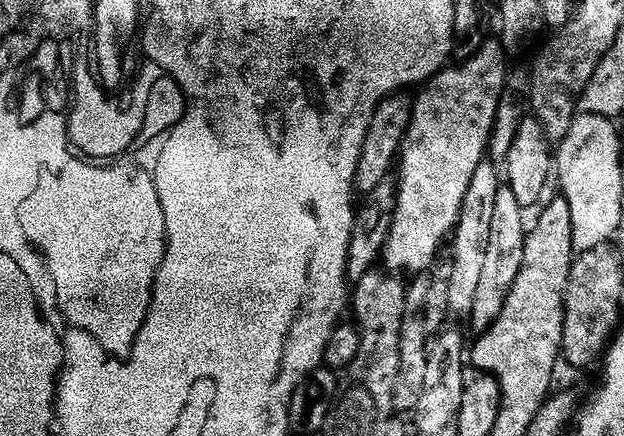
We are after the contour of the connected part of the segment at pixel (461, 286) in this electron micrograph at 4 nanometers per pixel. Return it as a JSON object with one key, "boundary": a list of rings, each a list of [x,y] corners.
{"boundary":[[[493,161],[481,163],[479,169],[475,169],[475,177],[471,177],[471,185],[467,185],[467,197],[463,197],[461,215],[457,218],[455,234],[451,239],[453,260],[451,260],[451,281],[447,287],[447,305],[449,306],[450,316],[468,317],[475,305],[475,292],[483,273],[483,264],[487,258],[487,241],[491,241],[491,220],[495,209],[495,193],[499,191],[502,185],[503,179],[499,174],[498,164]]]}

